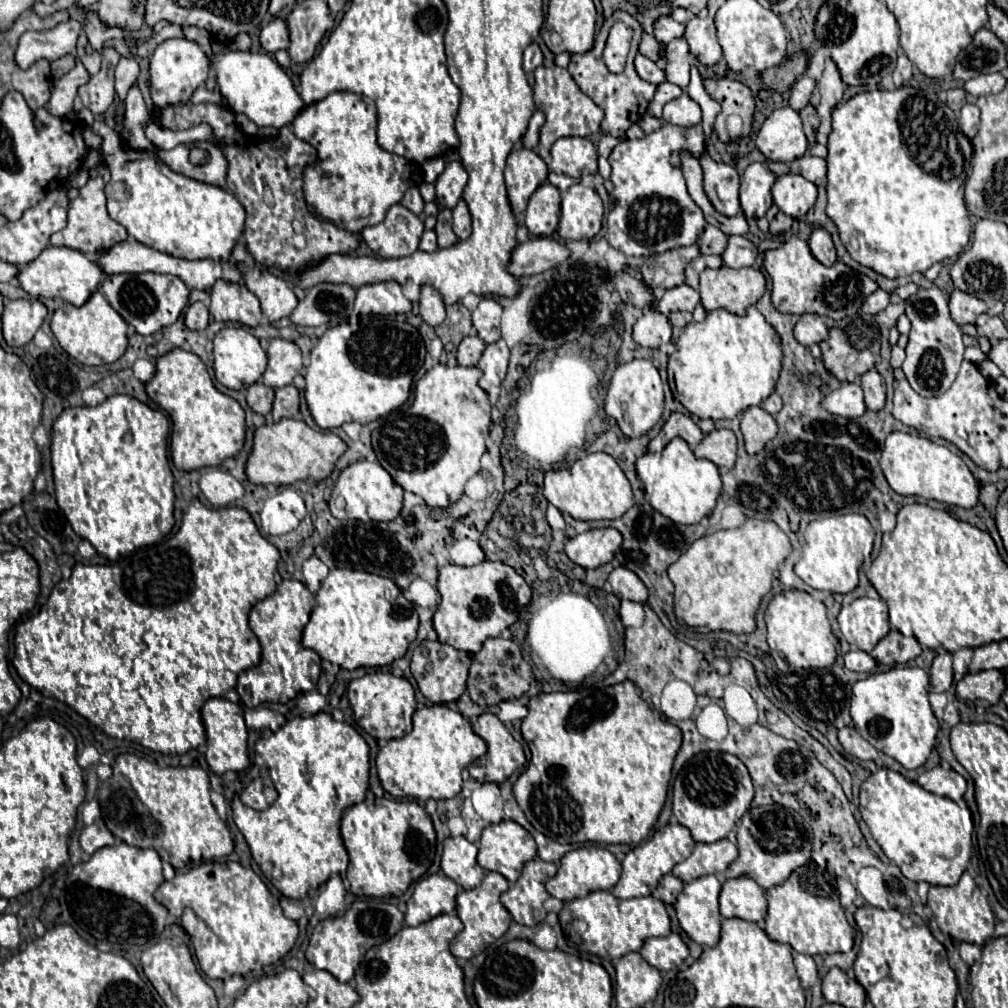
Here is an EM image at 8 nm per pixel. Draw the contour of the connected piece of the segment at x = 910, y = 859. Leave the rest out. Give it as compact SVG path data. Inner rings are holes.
M881 768L863 782L861 816L863 816L865 824L869 826L877 844L887 854L887 858L891 862L895 862L909 880L915 880L915 882L925 880L925 882L937 884L937 886L955 886L959 882L961 874L967 870L969 856L971 856L971 836L965 838L961 832L959 806L949 798L923 790L917 782L905 780L899 772Z

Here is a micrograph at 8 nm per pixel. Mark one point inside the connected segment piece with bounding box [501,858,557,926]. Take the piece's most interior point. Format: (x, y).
(524, 900)

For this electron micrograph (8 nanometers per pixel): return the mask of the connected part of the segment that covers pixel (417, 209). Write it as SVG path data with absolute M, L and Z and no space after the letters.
M407 188L405 190L405 196L401 198L401 204L405 206L405 208L409 208L411 212L415 212L415 214L421 214L423 212L423 198L421 198L421 194L419 194L419 188Z

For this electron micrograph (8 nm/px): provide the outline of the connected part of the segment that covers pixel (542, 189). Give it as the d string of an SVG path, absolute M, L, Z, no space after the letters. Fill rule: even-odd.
M545 182L541 184L527 206L525 226L533 236L551 236L557 230L561 214L561 196L559 190Z

